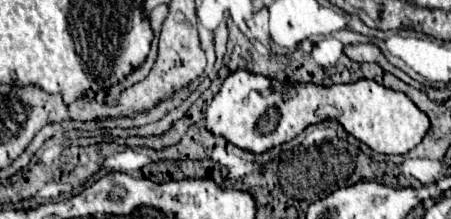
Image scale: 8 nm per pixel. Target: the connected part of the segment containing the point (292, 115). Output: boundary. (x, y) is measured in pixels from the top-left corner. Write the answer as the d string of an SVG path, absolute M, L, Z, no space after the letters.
M238 69L236 73L228 75L220 87L220 91L214 95L212 103L206 109L206 117L204 123L206 127L216 133L222 135L224 139L228 139L230 143L248 149L252 153L264 153L266 149L280 145L284 141L290 141L292 137L296 137L300 131L304 131L308 125L312 123L320 123L326 119L336 119L340 121L340 125L354 135L356 139L360 139L362 143L366 143L370 149L378 151L378 153L388 153L388 155L404 155L410 149L414 149L430 131L430 119L424 111L418 109L418 105L404 93L388 89L372 79L358 79L354 83L344 83L344 85L316 85L316 83L296 83L294 87L286 87L284 83L264 77L264 75L256 75L256 73L248 73L248 69Z

